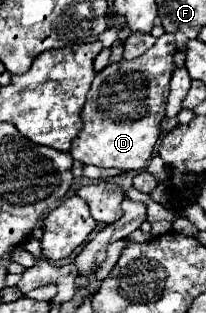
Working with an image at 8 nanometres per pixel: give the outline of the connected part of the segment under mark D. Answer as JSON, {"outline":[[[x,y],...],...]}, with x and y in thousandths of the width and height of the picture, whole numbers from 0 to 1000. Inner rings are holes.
{"outline":[[[796,105],[699,176],[641,195],[592,188],[573,201],[534,201],[505,214],[505,227],[476,227],[398,348],[408,412],[340,470],[340,489],[369,514],[466,534],[553,534],[583,546],[670,546],[709,534],[777,438],[786,380],[806,367],[806,316],[845,233],[845,169],[854,125],[835,105]],[[621,240],[670,240],[680,252],[660,259],[689,272],[650,259],[612,265]]]}

